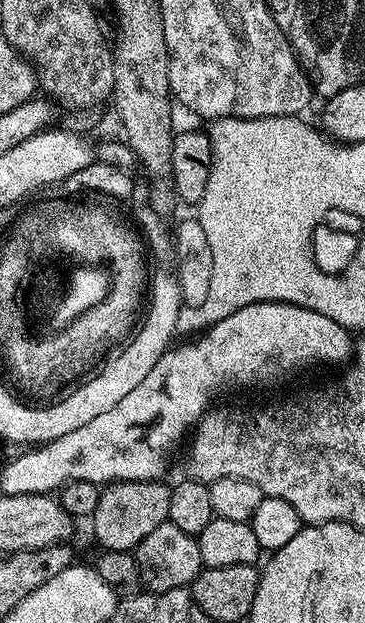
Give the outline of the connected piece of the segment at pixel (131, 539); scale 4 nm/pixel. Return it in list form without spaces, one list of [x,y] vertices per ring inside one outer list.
[[[160,481],[114,482],[101,490],[99,504],[93,513],[91,525],[93,525],[93,534],[97,537],[102,551],[136,551],[143,536],[155,532],[155,528],[159,528],[159,524],[169,521],[170,487],[161,485],[165,484]]]

